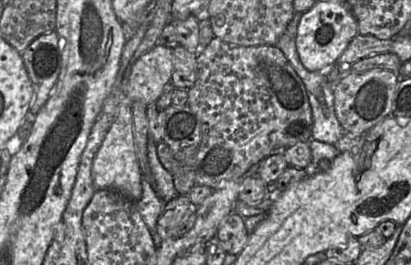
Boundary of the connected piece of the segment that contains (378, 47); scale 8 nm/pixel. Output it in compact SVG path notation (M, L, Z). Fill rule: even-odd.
M358 34L350 41L335 64L342 69L347 69L347 66L363 58L391 52L392 43L392 39L379 39L373 35Z

